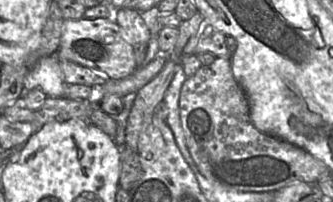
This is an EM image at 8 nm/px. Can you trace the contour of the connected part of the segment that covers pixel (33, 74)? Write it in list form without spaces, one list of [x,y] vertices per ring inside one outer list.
[[[57,55],[41,58],[24,80],[24,90],[40,88],[47,97],[63,97],[65,91],[64,77]]]

